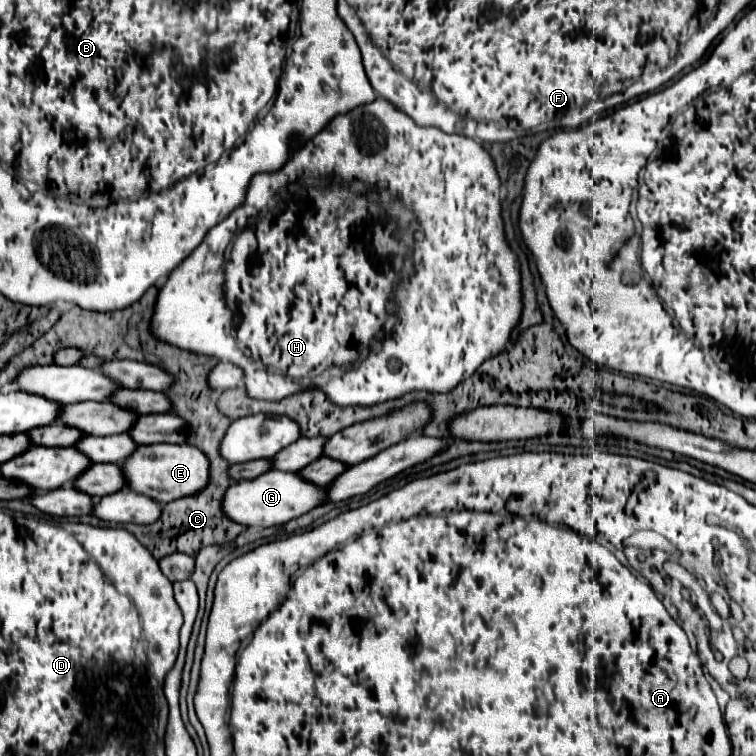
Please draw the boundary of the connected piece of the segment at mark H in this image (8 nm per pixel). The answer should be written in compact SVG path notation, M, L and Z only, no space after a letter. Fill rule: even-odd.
M346 112L344 116L338 116L338 118L330 120L330 122L322 128L322 134L320 134L320 136L322 136L322 142L320 142L320 144L314 144L314 138L310 138L310 142L302 142L302 146L298 146L298 142L294 142L294 154L290 154L290 158L286 160L286 166L282 166L282 170L278 170L278 172L274 172L274 174L256 174L256 176L250 180L250 186L248 186L248 190L246 190L246 202L244 202L244 206L232 210L232 212L226 216L226 220L222 220L218 226L214 226L214 228L206 234L204 242L202 242L202 244L200 244L200 246L198 246L198 248L196 248L196 250L194 250L194 252L192 252L192 254L190 254L190 256L188 256L188 258L186 258L186 260L184 260L184 262L182 262L182 264L170 274L170 276L168 276L168 280L164 282L164 286L158 290L158 306L154 306L154 338L162 340L162 342L170 342L172 346L178 346L180 350L190 350L190 352L194 352L194 354L212 356L212 358L218 358L218 360L222 360L222 362L232 362L232 364L236 364L238 368L242 368L242 372L244 372L244 388L246 388L248 396L254 398L254 400L280 402L280 398L288 398L290 394L302 392L304 386L300 386L298 382L306 382L306 376L310 376L310 378L318 378L318 376L322 376L322 374L326 374L326 372L330 372L330 370L346 370L346 372L342 372L340 376L330 378L330 382L322 386L322 390L326 392L326 396L328 396L336 406L350 406L350 404L352 404L352 406L376 406L376 404L382 404L382 402L388 402L388 400L396 400L396 398L402 398L404 394L418 392L418 390L424 390L424 392L430 392L430 394L448 394L450 390L454 390L454 386L458 386L458 382L470 378L470 374L474 374L474 370L478 370L478 366L482 366L482 362L486 362L488 358L492 358L492 356L500 354L502 350L506 350L508 340L510 340L510 334L512 334L514 328L518 326L520 316L522 316L522 308L524 308L524 302L522 302L522 284L520 284L520 264L518 264L518 258L516 258L514 250L510 248L510 244L508 244L508 240L506 240L506 232L504 232L502 206L500 206L500 178L498 178L498 170L496 170L496 166L494 166L494 158L490 158L490 152L488 152L480 142L476 142L476 140L472 140L472 138L466 138L466 136L458 136L458 134L446 134L446 132L434 128L434 126L430 128L430 126L418 126L418 124L384 124L384 112ZM328 172L336 172L336 174L358 174L358 178L362 181L365 189L372 189L373 187L378 187L378 189L387 188L392 196L400 196L400 198L404 198L406 206L416 214L416 224L414 224L414 228L416 228L414 262L416 262L416 266L418 266L418 274L416 274L410 282L402 282L402 286L398 286L398 290L390 290L390 286L394 286L394 282L398 282L398 278L402 278L402 274L406 274L406 254L410 252L410 242L414 242L414 236L412 236L412 234L414 234L414 230L412 230L414 216L402 206L402 200L398 200L398 198L386 198L386 194L382 194L381 198L381 194L378 191L364 192L363 194L357 195L347 186L326 186L326 188L324 188L323 185L317 185L318 183L323 182L323 179L326 180L329 175ZM296 181L301 181L299 184L303 184L306 188L317 185L316 189L310 188L309 190L313 192L313 194L310 194L310 198L313 198L314 206L318 206L318 214L314 214L314 210L310 210L310 206L286 206L286 202L279 202L279 200L287 201L290 198L297 196L297 194L299 194L301 198L304 196L300 187L287 187L288 183ZM232 238L234 238L234 244L232 244L232 250L230 250L230 254L228 254L228 258L226 258L226 266L224 266L224 256L226 256L226 250L228 250ZM230 312L232 312L232 326L234 326L236 344L234 344L234 338L232 338Z

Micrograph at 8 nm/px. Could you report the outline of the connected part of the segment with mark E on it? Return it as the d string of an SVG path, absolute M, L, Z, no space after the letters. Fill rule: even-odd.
M150 444L138 446L130 458L122 462L126 488L154 498L158 504L168 504L186 494L196 494L208 484L208 458L190 444Z

